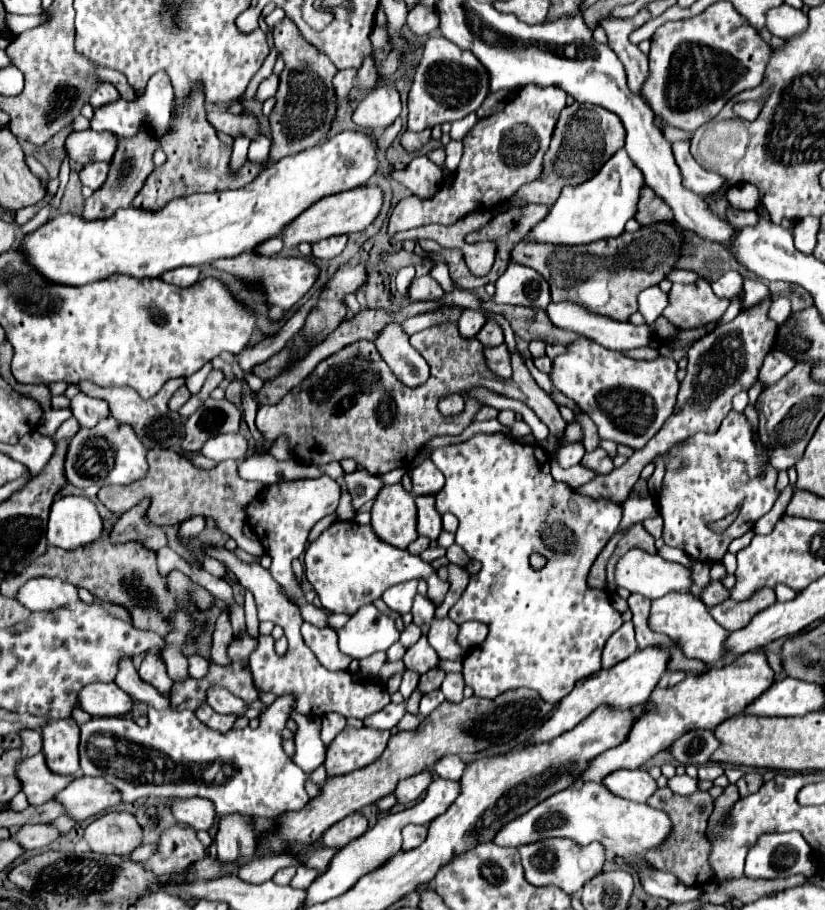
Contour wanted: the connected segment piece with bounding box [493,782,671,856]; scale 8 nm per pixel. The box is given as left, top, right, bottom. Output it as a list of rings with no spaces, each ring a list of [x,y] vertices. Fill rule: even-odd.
[[[583,782],[581,788],[569,786],[567,790],[553,794],[551,798],[539,802],[529,812],[501,826],[501,830],[493,838],[493,844],[517,848],[523,844],[539,842],[543,838],[569,838],[581,846],[587,846],[595,840],[601,842],[605,850],[615,852],[617,856],[627,856],[645,854],[647,848],[659,846],[659,842],[663,842],[663,838],[669,832],[671,822],[667,814],[661,814],[661,810],[619,798],[609,790],[603,790],[603,784]]]

